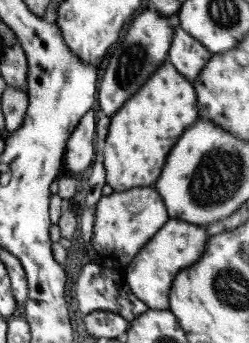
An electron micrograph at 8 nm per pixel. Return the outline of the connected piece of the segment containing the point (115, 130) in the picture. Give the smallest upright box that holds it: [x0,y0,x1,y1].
[102,63,198,192]

